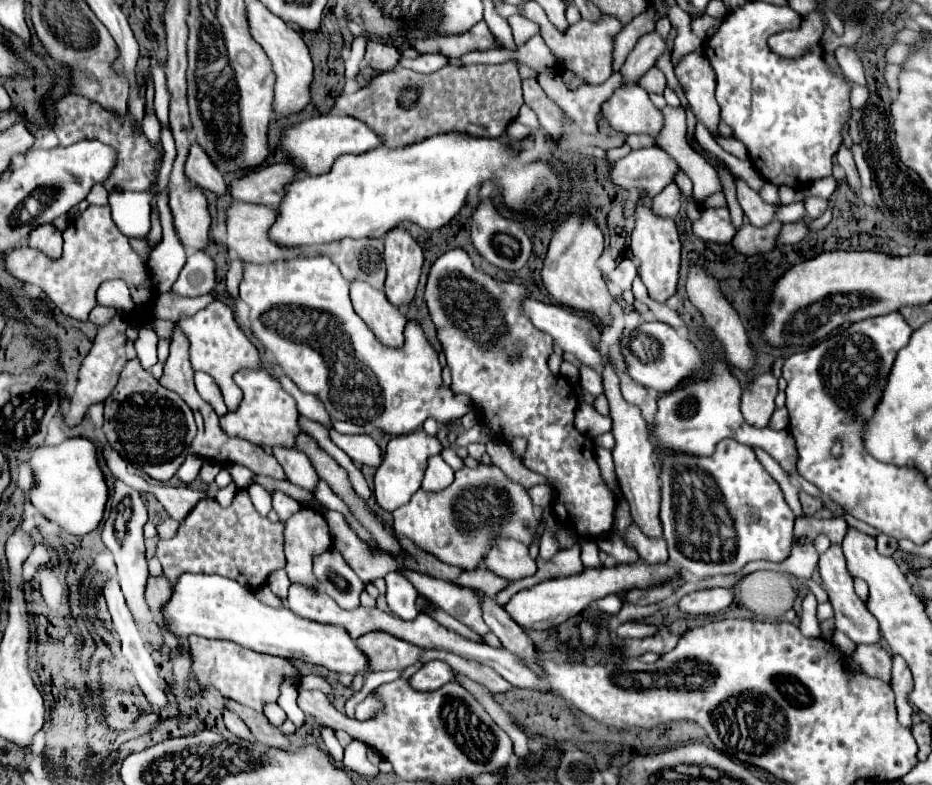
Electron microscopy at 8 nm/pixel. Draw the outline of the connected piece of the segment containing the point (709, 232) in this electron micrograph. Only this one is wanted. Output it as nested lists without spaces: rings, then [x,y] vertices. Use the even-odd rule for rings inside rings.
[[[728,207],[704,209],[704,215],[692,225],[692,229],[694,235],[712,243],[730,243],[736,235],[736,227],[730,221]]]

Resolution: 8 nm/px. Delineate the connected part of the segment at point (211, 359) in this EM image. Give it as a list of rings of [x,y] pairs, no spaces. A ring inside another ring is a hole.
[[[214,300],[204,309],[200,309],[196,315],[182,319],[180,327],[190,341],[190,361],[194,365],[194,369],[204,371],[204,373],[214,377],[214,381],[222,389],[224,403],[228,405],[230,411],[234,411],[242,401],[242,389],[234,383],[232,375],[240,369],[254,369],[256,371],[262,367],[260,353],[248,341],[248,337],[240,331],[240,327],[236,325],[234,311],[228,305],[224,305],[222,301]]]

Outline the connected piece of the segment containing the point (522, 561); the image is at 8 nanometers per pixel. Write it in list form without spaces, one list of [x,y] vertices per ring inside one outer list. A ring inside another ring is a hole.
[[[502,539],[492,545],[484,557],[486,567],[506,581],[518,581],[532,577],[538,571],[536,561],[530,557],[528,547],[514,539]]]

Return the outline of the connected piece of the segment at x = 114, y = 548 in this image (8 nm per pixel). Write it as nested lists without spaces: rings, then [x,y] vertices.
[[[114,479],[112,481],[112,507],[110,507],[110,517],[104,523],[104,531],[102,531],[102,541],[104,545],[112,551],[116,567],[118,567],[118,577],[120,577],[120,587],[122,593],[126,597],[126,603],[134,615],[134,619],[138,621],[138,625],[148,633],[150,645],[154,649],[162,647],[162,631],[156,625],[146,601],[144,601],[144,585],[148,579],[148,565],[146,565],[146,557],[144,557],[144,535],[142,535],[142,527],[148,521],[148,513],[146,513],[146,505],[140,497],[138,491],[134,491],[132,487],[124,485],[122,481]]]

